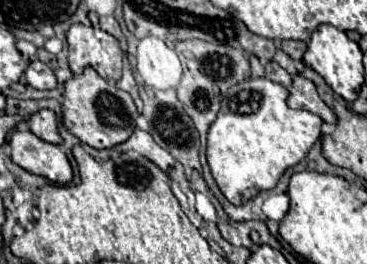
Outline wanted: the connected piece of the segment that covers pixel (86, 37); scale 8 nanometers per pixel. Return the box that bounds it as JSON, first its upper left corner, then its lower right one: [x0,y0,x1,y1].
[68,23,122,81]

